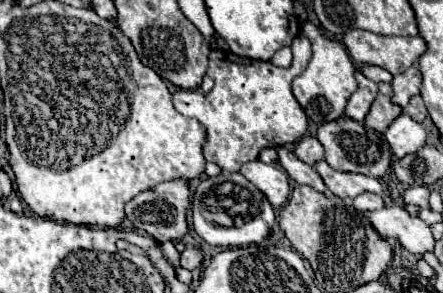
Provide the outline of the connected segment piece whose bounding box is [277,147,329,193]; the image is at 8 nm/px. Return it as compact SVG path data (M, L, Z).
M277 147L277 151L279 151L279 163L283 165L283 169L289 173L289 177L297 185L309 185L309 187L317 189L319 193L329 193L329 189L325 187L323 179L319 177L319 173L311 165L299 161L295 157L295 153L289 151L287 147Z

